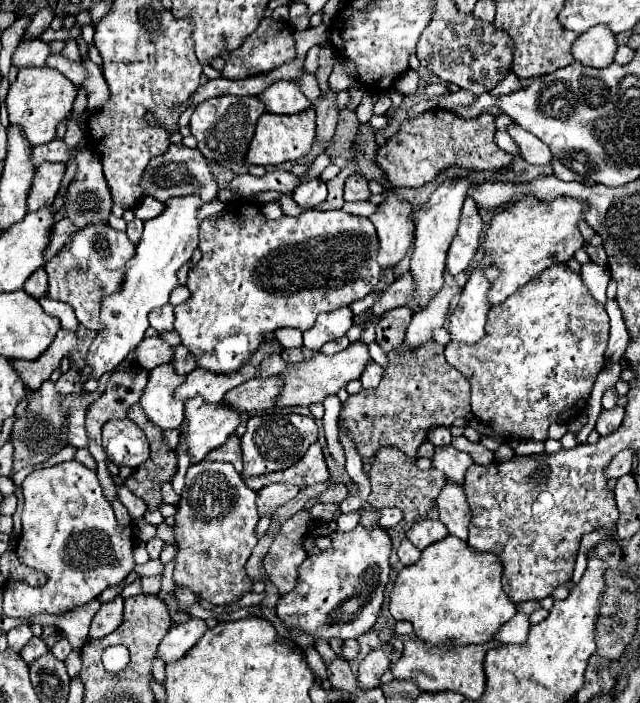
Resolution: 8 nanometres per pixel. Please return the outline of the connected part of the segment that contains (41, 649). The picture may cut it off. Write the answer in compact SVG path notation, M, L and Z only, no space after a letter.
M32 636L32 638L30 638L30 642L22 648L20 656L22 656L22 660L24 660L26 664L32 664L32 662L34 662L34 658L44 656L46 652L48 652L46 642L44 642L42 638L38 638L38 636Z

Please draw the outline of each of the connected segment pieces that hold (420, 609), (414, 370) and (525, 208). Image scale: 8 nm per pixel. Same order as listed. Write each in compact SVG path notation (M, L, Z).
M446 536L426 548L416 564L398 572L390 592L390 614L412 622L414 636L434 646L484 644L516 614L516 604L502 592L500 578L498 558L490 552L474 552L456 536Z
M434 340L414 350L406 350L404 344L400 344L394 352L388 352L388 366L384 368L378 388L350 394L340 410L342 426L348 430L358 454L366 460L366 468L370 468L368 460L372 460L382 446L398 448L416 460L418 448L432 428L450 428L456 418L466 418L468 414L470 384L446 362L444 346Z
M522 196L522 202L514 202L496 214L482 240L484 254L492 258L492 264L500 270L500 276L490 284L490 306L502 304L520 286L534 280L540 272L554 264L568 262L576 250L584 246L584 238L578 232L578 220L582 218L584 204L576 198L556 198L554 202L538 202L530 196Z

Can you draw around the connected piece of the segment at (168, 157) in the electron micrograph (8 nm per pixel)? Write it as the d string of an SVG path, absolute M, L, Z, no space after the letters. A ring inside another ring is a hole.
M172 144L168 148L168 152L156 156L150 160L144 178L142 178L142 188L146 190L148 196L154 196L162 202L170 200L170 198L178 198L178 196L188 196L188 194L196 194L200 196L202 202L210 202L218 198L218 182L216 176L210 172L206 158L202 156L202 152L198 148L188 148L184 144Z

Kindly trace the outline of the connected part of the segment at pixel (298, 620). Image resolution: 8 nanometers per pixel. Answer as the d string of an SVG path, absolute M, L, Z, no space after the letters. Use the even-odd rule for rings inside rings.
M358 524L350 532L330 534L330 538L332 538L334 546L318 552L316 556L308 556L298 566L296 588L290 590L288 594L280 596L280 600L276 604L276 614L286 624L286 628L308 634L312 638L312 642L318 642L318 640L330 642L334 638L338 638L338 640L358 638L358 636L370 632L380 614L380 606L384 602L384 588L386 588L388 576L390 576L388 558L390 558L392 542L390 542L390 536L386 534L386 530L380 528L378 524L370 526L370 528Z

